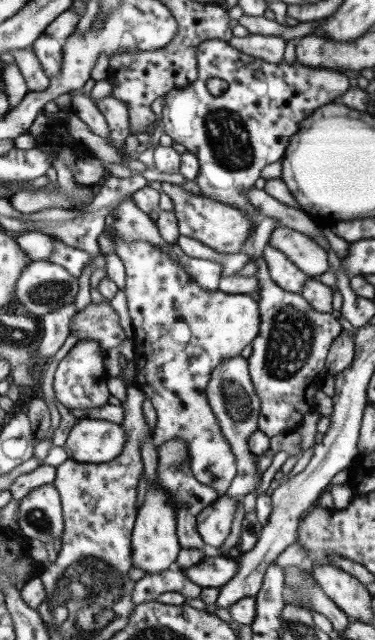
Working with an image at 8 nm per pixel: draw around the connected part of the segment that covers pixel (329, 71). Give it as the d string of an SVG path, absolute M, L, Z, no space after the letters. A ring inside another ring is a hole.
M205 40L197 47L198 77L185 88L174 88L164 94L162 106L163 130L174 142L183 144L199 161L199 174L194 182L204 196L248 214L252 222L259 222L261 215L250 203L245 192L253 189L268 164L282 159L290 138L300 129L300 123L324 104L339 100L350 89L349 77L337 68L311 68L305 64L273 64L255 56L248 56L223 40ZM219 77L228 87L222 95L213 96L205 84L209 78Z

